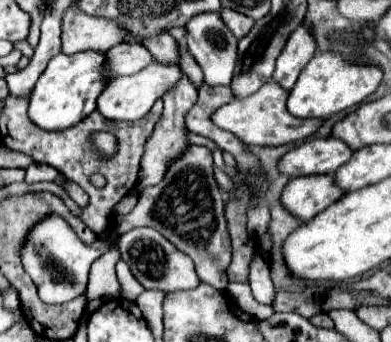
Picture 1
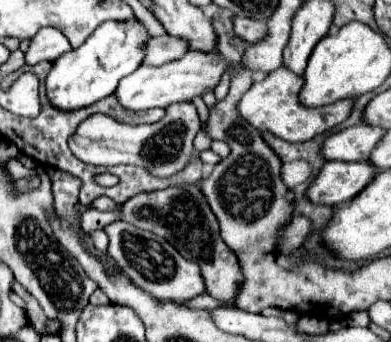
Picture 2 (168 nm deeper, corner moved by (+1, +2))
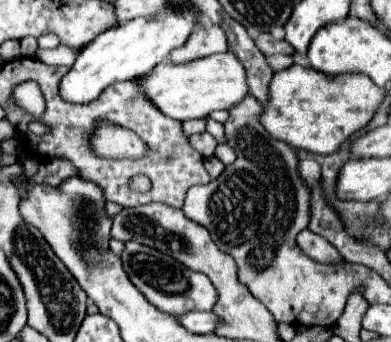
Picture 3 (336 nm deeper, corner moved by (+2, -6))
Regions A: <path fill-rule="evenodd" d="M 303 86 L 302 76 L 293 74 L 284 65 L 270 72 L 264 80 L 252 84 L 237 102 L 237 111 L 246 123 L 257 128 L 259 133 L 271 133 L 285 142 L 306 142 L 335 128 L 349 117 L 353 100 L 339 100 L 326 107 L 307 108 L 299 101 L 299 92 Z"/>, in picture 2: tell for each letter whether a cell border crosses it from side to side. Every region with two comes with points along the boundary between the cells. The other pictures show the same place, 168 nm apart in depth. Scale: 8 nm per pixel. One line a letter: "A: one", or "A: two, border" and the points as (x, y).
A: one

